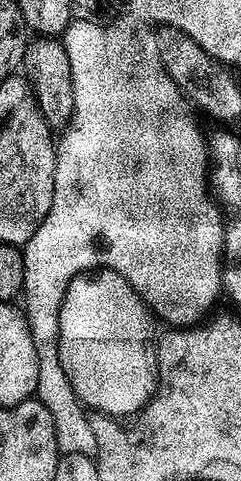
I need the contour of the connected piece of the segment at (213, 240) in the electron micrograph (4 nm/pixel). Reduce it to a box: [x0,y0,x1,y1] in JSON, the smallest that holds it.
[23,16,225,458]

